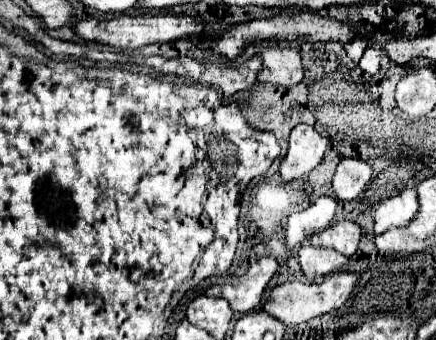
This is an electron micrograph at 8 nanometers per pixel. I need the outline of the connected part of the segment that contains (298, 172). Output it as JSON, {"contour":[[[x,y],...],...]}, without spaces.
{"contour":[[[297,125],[289,135],[289,149],[281,161],[279,173],[283,181],[293,181],[315,169],[329,145],[329,139],[321,137],[311,125]]]}

